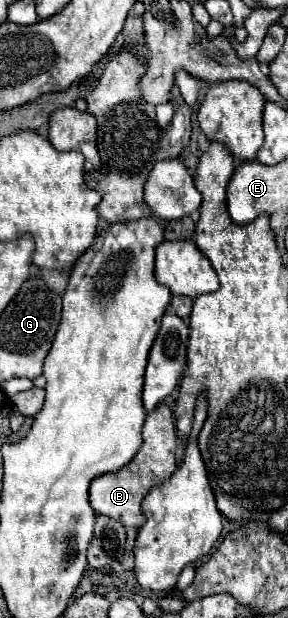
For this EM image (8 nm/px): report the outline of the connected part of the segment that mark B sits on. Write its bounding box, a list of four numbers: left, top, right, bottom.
[90,403,180,527]

